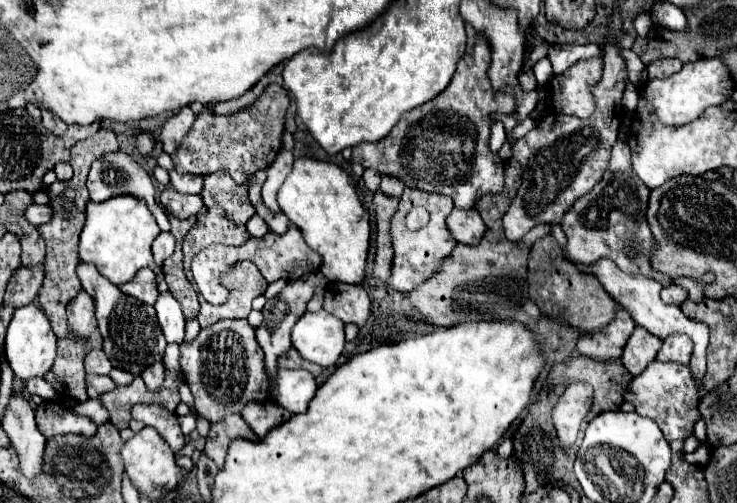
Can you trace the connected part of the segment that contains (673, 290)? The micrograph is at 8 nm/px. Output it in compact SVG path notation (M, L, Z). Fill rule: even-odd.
M670 284L662 290L662 300L666 304L682 304L688 298L688 292L676 284Z

